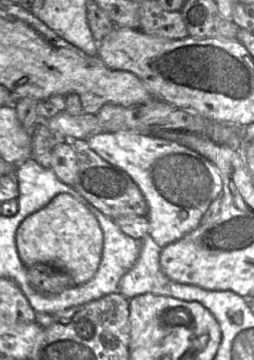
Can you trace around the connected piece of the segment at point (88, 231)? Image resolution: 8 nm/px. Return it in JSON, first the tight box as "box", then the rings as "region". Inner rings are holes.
{"box":[16,194,104,285],"region":[[[70,194],[56,195],[45,207],[27,216],[16,231],[16,246],[28,267],[45,264],[69,273],[75,285],[89,281],[102,258],[104,237],[101,226],[88,206]]]}

